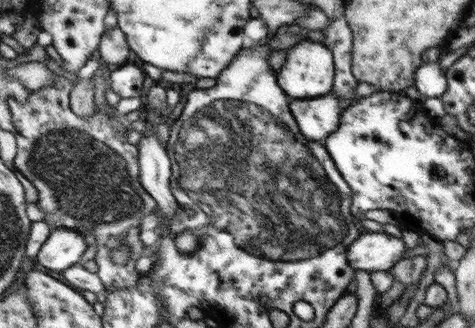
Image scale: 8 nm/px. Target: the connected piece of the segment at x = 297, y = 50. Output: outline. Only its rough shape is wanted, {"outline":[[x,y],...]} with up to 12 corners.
{"outline":[[300,41],[278,74],[293,99],[331,94],[334,52]]}

